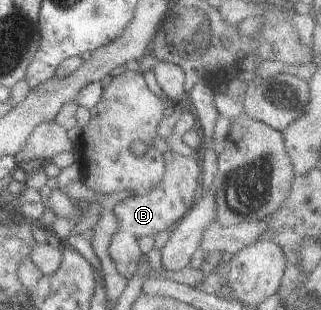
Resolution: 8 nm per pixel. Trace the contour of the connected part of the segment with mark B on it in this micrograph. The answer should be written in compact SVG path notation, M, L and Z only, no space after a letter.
M167 150L162 157L164 158L164 173L161 180L145 194L134 194L116 202L112 209L117 220L117 232L112 234L106 251L113 261L115 270L127 280L135 272L142 256L137 247L137 238L154 237L162 230L171 229L193 204L195 185L200 181L201 163L198 156L185 156Z

